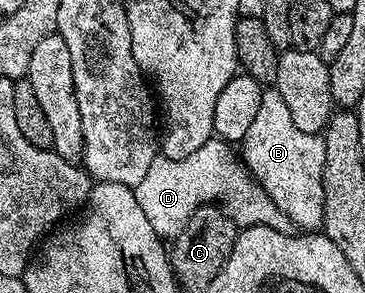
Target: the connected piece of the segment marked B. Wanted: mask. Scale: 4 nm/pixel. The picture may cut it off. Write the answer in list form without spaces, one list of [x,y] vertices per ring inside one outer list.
[[[274,87],[263,90],[262,102],[258,107],[257,116],[254,117],[249,132],[246,133],[246,137],[240,144],[240,157],[257,182],[295,226],[312,231],[323,224],[325,205],[325,143],[323,136],[302,132],[298,125],[294,124],[286,101],[282,100],[281,94]]]

